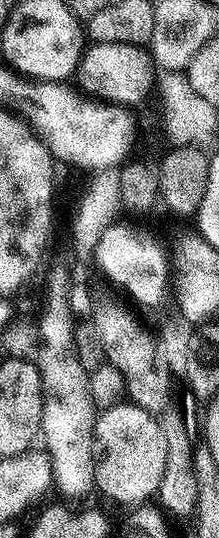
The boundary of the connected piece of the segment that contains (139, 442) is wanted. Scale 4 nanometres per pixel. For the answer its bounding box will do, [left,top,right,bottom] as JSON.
[95,403,167,507]

